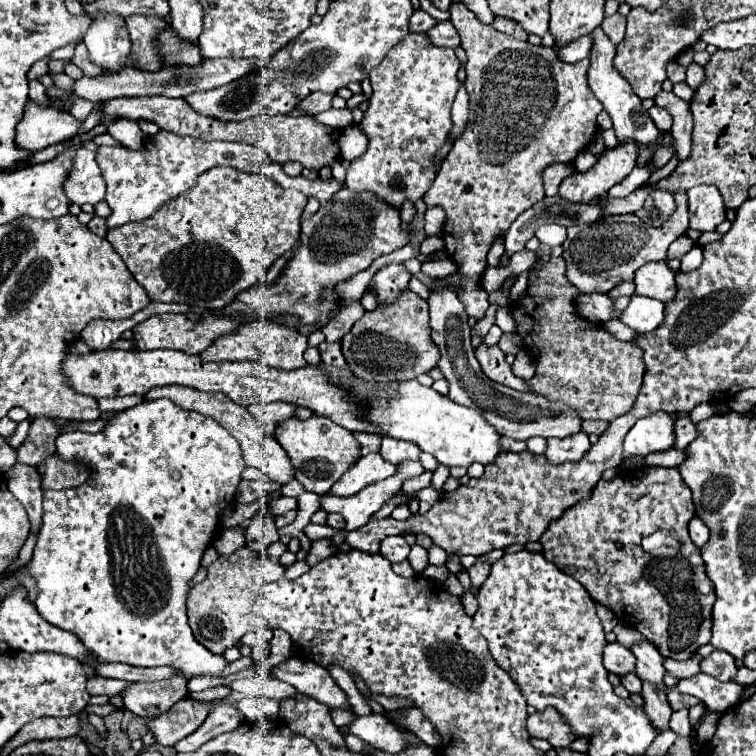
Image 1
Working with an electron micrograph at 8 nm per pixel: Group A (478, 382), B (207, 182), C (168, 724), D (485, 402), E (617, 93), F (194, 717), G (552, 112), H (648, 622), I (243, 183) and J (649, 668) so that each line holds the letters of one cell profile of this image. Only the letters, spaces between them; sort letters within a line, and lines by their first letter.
A D
B I
C F
E
G
H
J

